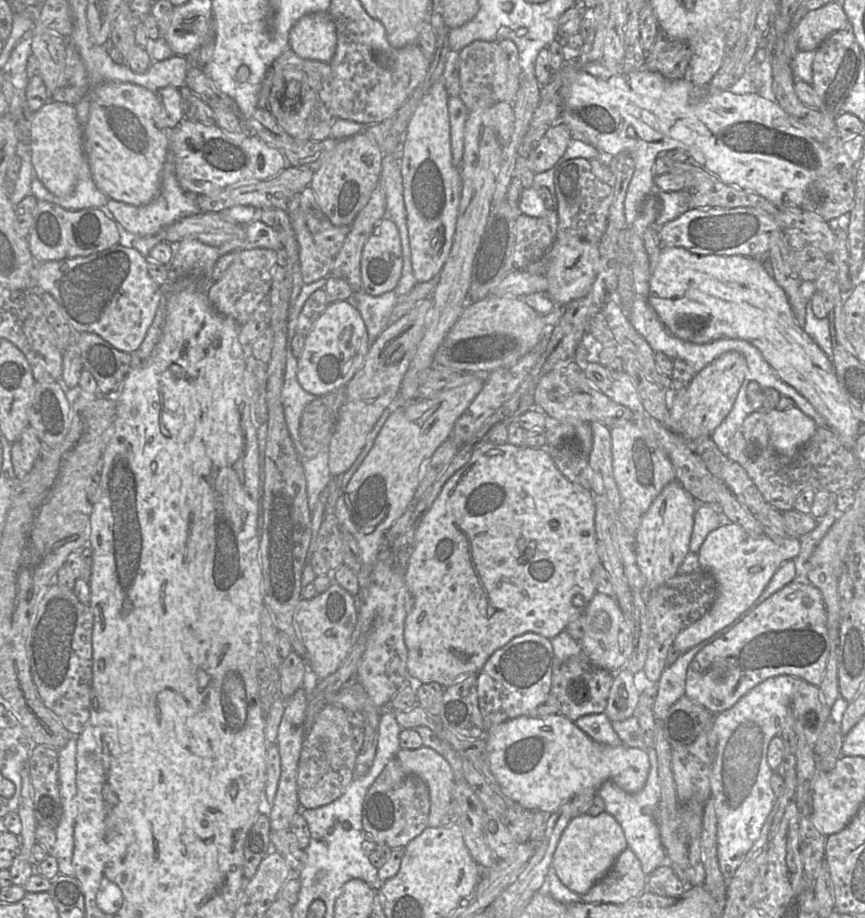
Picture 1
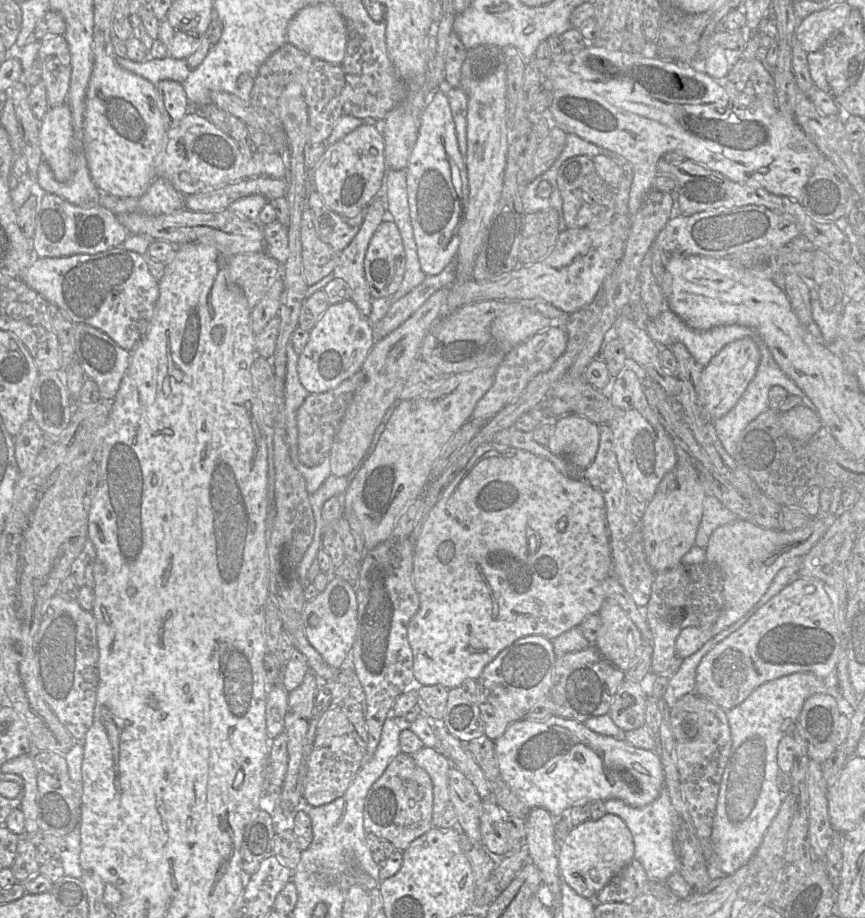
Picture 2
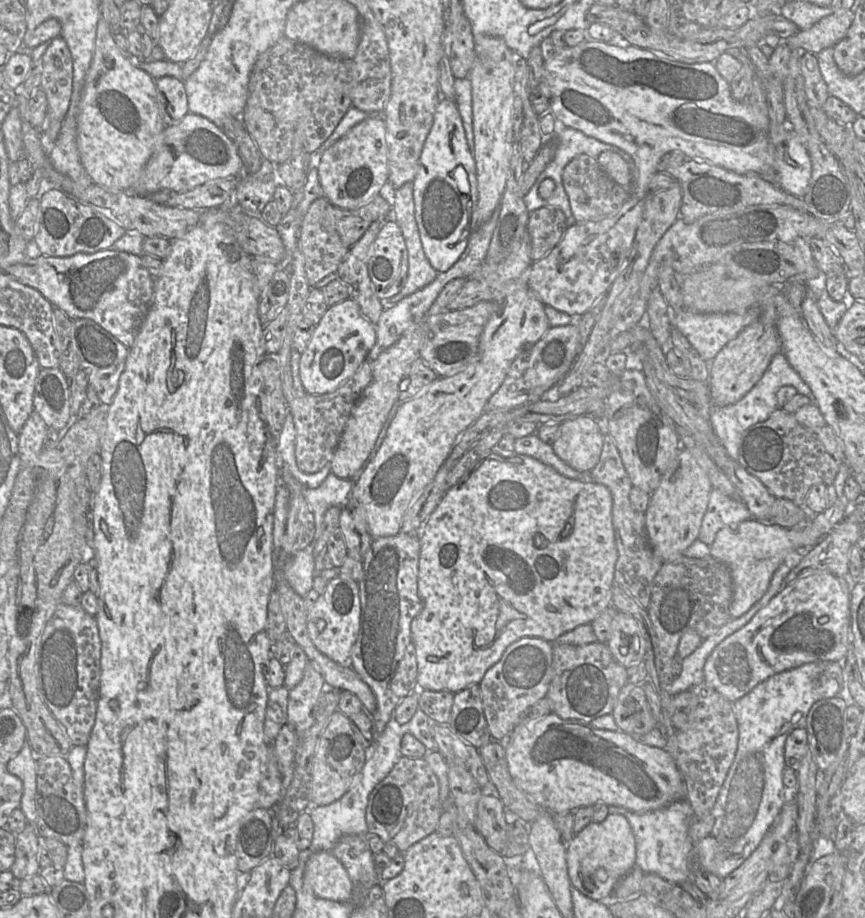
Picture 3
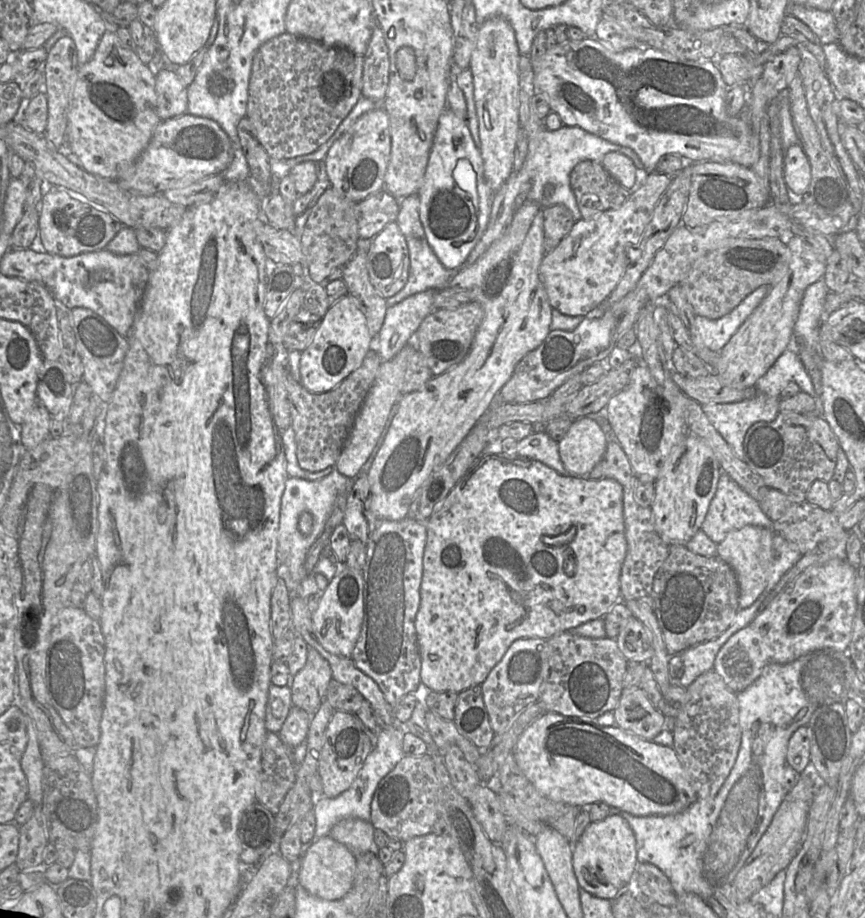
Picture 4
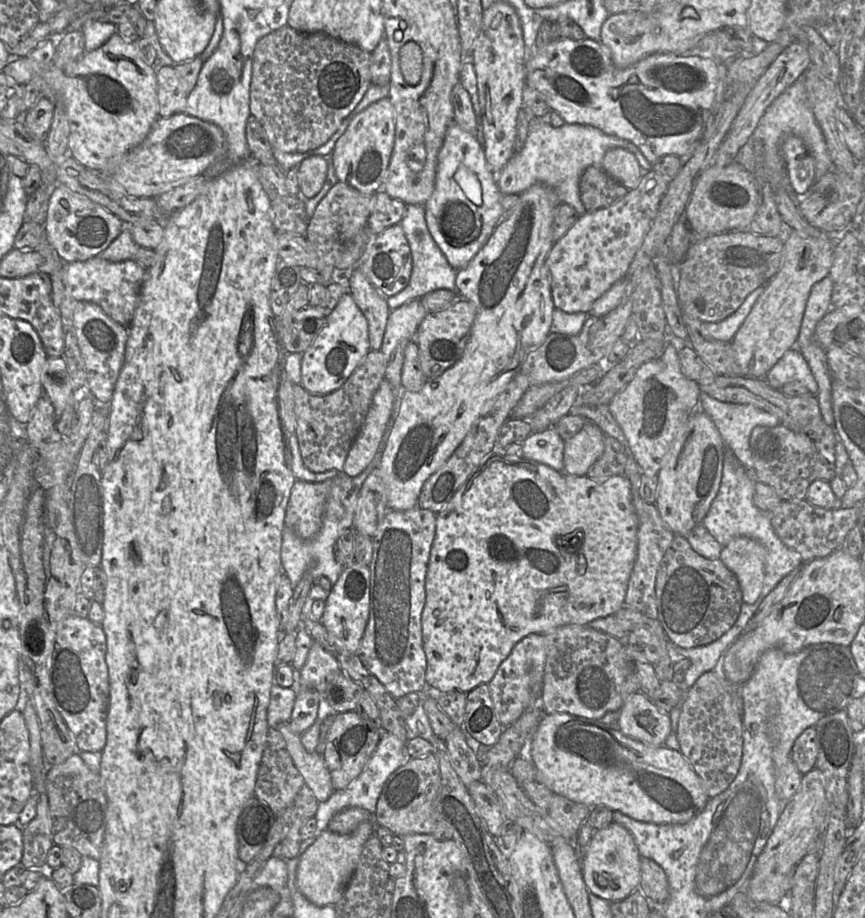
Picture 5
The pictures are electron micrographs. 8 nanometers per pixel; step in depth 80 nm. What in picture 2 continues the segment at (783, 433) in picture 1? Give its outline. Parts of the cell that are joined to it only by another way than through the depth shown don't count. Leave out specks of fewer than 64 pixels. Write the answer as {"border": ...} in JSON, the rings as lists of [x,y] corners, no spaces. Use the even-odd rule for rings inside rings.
{"border":[[[799,405],[781,414],[781,426],[790,438],[802,440],[815,434],[823,423],[814,409]]]}

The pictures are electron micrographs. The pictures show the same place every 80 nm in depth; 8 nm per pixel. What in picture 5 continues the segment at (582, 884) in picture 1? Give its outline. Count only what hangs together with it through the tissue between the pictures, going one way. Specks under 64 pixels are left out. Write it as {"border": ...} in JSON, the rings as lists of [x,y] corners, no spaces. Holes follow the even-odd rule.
{"border":[[[612,822],[596,830],[581,862],[583,880],[590,893],[608,902],[620,901],[639,890],[641,880],[640,854],[630,832]]]}

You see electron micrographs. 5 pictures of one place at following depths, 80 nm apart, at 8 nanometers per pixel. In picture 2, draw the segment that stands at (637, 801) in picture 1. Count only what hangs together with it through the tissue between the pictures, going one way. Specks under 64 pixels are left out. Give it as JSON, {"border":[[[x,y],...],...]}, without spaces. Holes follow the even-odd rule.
{"border":[[[665,788],[657,798],[643,807],[633,807],[618,799],[604,801],[605,810],[623,819],[634,843],[634,859],[641,863],[649,880],[666,881],[679,870],[679,858],[674,844],[673,807]]]}

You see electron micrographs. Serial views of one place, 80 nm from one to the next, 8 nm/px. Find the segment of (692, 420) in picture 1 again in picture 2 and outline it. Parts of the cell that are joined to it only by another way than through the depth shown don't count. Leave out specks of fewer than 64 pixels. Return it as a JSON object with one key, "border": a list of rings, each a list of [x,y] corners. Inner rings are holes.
{"border":[[[747,337],[724,346],[704,366],[697,386],[697,397],[699,405],[712,421],[721,418],[735,406],[753,380],[759,360],[760,353],[757,343]]]}

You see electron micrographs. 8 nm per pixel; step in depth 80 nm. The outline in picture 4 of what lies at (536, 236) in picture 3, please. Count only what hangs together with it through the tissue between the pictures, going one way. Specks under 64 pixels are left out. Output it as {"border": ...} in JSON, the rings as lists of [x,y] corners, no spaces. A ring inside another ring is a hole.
{"border":[[[563,204],[543,208],[545,251],[553,250],[570,232],[575,222],[571,211]]]}

